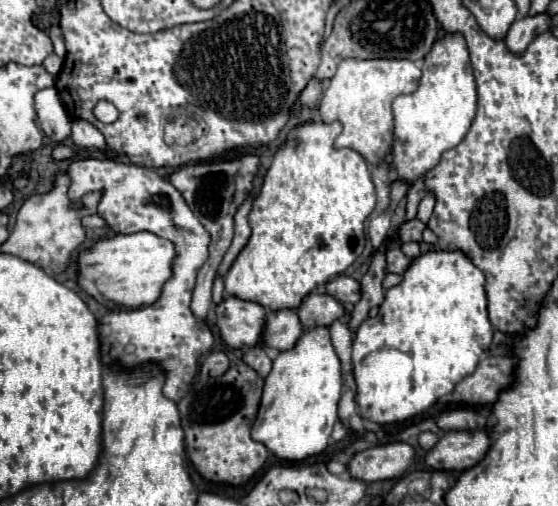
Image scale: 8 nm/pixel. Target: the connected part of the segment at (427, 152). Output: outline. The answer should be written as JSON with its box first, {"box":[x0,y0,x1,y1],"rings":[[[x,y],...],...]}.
{"box":[393,34,477,182],"rings":[[[445,34],[439,38],[423,62],[423,76],[419,88],[411,94],[401,94],[393,100],[395,140],[409,140],[409,180],[415,182],[429,168],[433,168],[441,154],[455,148],[469,130],[477,110],[477,88],[469,50],[461,34]]]}

